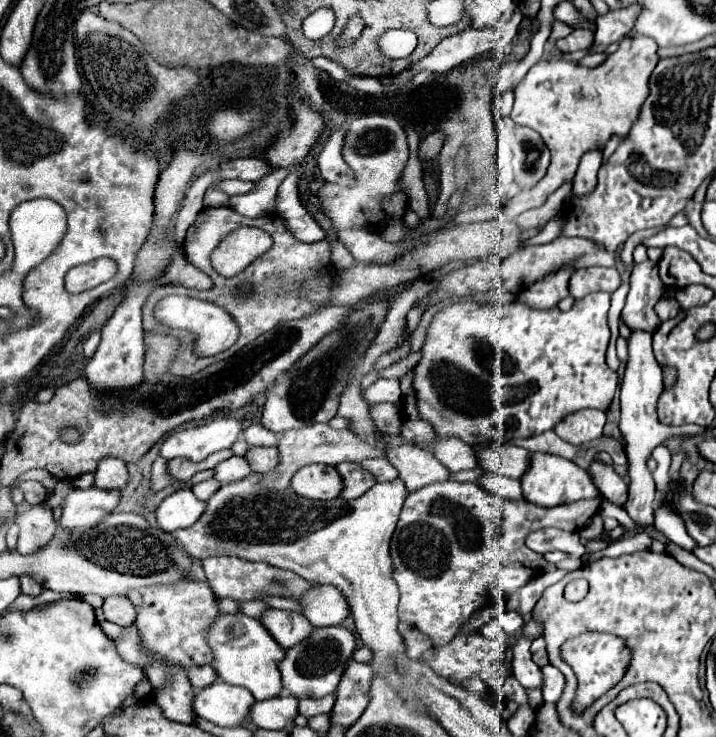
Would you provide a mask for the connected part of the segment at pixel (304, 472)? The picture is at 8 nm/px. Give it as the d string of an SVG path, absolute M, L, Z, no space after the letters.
M307 465L297 471L291 479L291 489L301 497L311 499L337 499L343 491L343 479L335 467L329 465Z

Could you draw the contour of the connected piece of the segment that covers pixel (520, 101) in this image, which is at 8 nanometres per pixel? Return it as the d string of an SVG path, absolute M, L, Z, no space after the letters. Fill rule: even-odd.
M649 37L623 39L619 49L599 67L581 67L579 61L561 61L563 53L559 49L549 49L547 57L549 61L533 65L515 89L511 119L517 125L531 127L543 137L551 151L551 165L547 177L537 187L519 193L507 203L505 213L511 217L543 205L563 183L573 181L579 161L587 151L603 149L613 135L621 141L629 135L649 95L651 71L659 63L657 43ZM579 93L583 93L581 99Z

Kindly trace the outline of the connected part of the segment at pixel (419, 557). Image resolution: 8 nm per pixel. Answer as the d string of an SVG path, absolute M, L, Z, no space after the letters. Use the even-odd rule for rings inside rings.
M459 481L433 483L407 495L397 529L391 539L391 557L395 567L393 575L401 591L399 621L409 623L421 633L429 635L433 645L449 643L473 611L490 605L497 599L506 598L515 589L525 585L533 575L537 575L537 571L553 571L553 567L547 569L545 559L541 555L537 555L525 545L525 537L531 531L545 527L567 527L569 531L579 531L599 511L601 501L601 497L595 497L545 509L529 501L503 501L497 495L481 489L477 483ZM503 575L507 575L507 585L501 583Z

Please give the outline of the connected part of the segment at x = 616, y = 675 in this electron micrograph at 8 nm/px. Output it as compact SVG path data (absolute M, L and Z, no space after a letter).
M585 633L585 635L573 637L573 639L569 639L569 643L565 643L565 647L561 647L561 653L563 653L563 659L573 667L573 671L577 673L577 679L579 679L575 711L583 711L587 707L587 703L593 703L593 699L597 699L597 695L605 693L609 687L613 687L613 683L617 683L621 679L621 675L625 673L625 667L629 663L629 649L625 649L623 639L617 639L617 637L605 635L605 633Z

